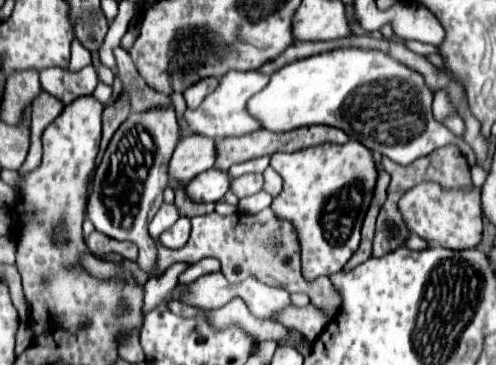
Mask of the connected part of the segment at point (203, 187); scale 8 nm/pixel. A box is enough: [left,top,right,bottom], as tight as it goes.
[186,168,232,202]

